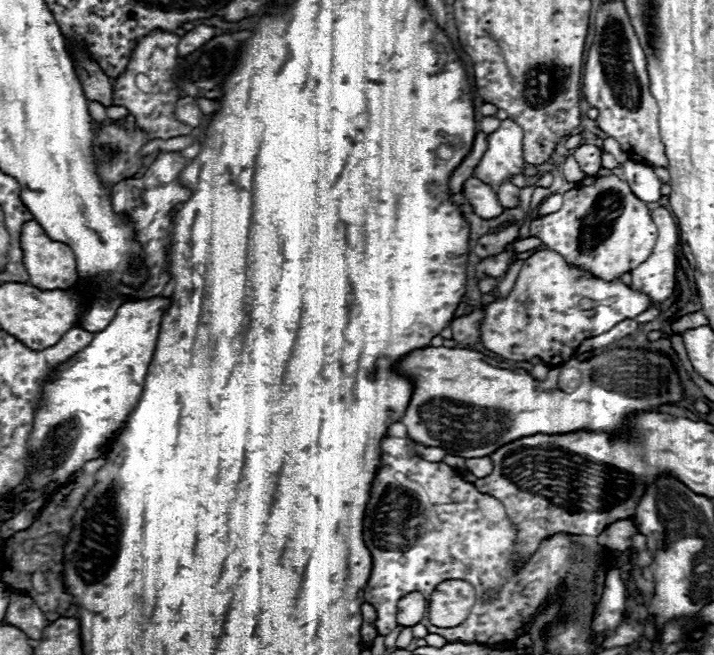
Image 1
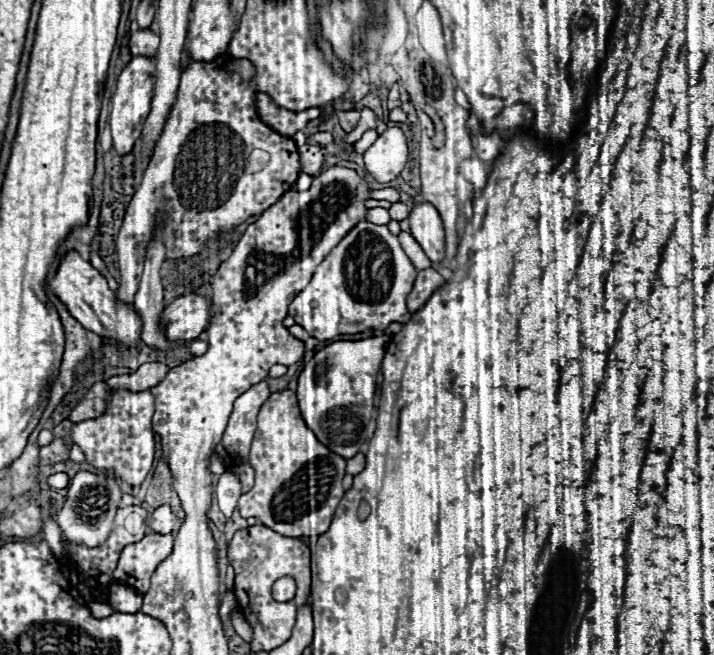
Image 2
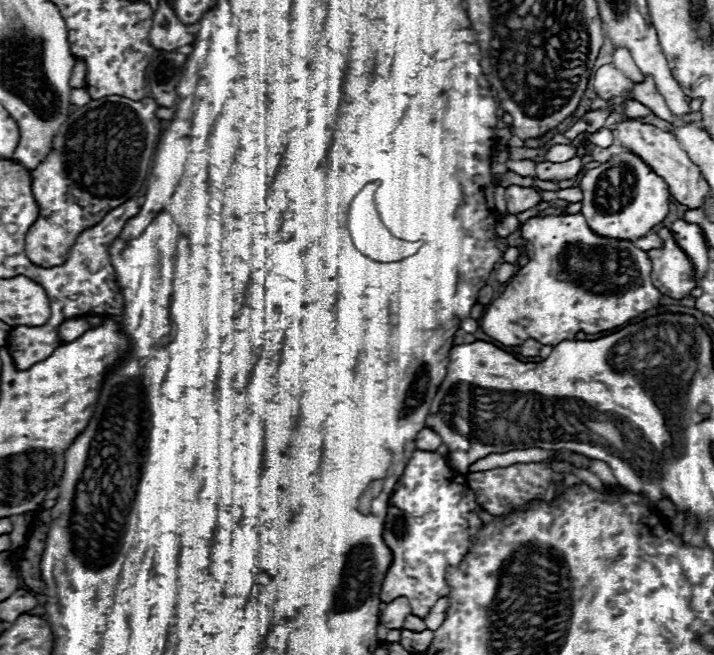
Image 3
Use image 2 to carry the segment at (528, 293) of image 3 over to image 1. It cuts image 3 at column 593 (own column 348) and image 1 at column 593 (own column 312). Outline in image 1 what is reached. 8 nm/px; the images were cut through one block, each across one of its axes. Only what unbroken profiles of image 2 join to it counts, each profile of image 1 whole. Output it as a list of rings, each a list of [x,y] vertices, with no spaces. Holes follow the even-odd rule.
[[[538,250],[538,254],[530,256],[518,274],[518,280],[510,294],[506,298],[498,298],[492,304],[484,308],[484,320],[480,326],[480,338],[486,350],[500,354],[508,362],[522,362],[540,358],[548,366],[558,366],[566,362],[570,356],[574,356],[576,348],[582,340],[604,334],[612,330],[618,322],[636,318],[644,310],[652,306],[652,298],[648,294],[636,292],[628,288],[620,280],[604,282],[592,276],[590,270],[580,270],[574,266],[568,266],[564,256],[560,256],[554,250]]]

